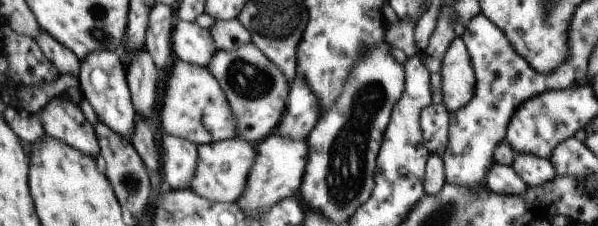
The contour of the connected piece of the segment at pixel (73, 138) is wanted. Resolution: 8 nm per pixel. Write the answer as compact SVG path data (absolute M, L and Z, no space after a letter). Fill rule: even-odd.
M65 91L50 98L37 111L45 134L80 150L84 156L95 158L99 148L93 126L82 114L79 104L68 100Z

